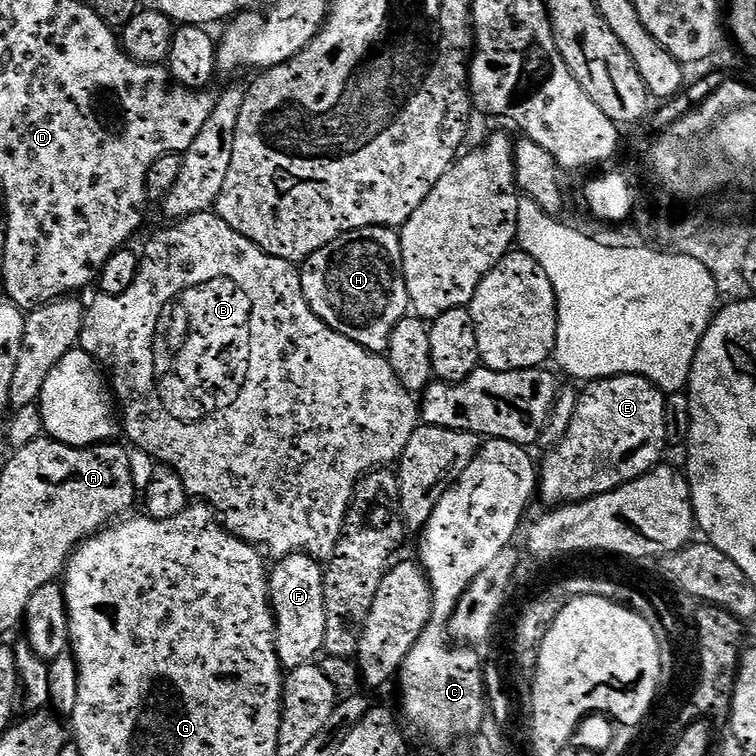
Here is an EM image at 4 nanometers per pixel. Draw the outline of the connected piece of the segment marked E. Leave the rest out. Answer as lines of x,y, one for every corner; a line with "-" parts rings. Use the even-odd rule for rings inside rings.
608,376
604,380
594,380
587,385
585,392
579,393
576,401
576,408
573,410
571,420
566,424
564,433
559,439
560,445
545,458
544,464
539,465
538,468
538,496
539,499
544,499
548,506
559,506
569,502
579,502
582,500
590,500
594,496
601,496
607,492
614,491
615,488
621,488
622,485
628,484
632,480
638,479
640,476
645,476
646,473
651,472
653,468
661,463
660,455
663,454
664,448
668,444
667,440
667,420
666,420
666,404
665,393
661,392
646,378
641,376

